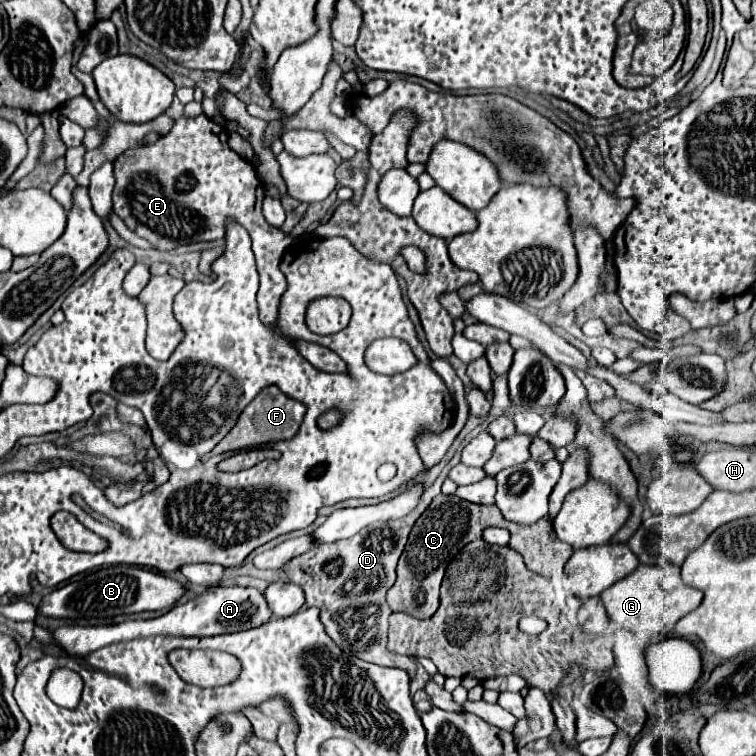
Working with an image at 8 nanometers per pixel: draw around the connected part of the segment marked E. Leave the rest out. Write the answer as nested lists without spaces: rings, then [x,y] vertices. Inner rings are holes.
[[[199,115],[195,119],[181,117],[177,119],[171,133],[161,137],[157,143],[139,145],[121,153],[121,157],[117,157],[117,161],[113,163],[113,175],[117,179],[113,197],[115,213],[125,221],[125,225],[133,233],[147,239],[153,245],[153,249],[159,251],[171,251],[177,245],[187,245],[187,243],[219,241],[225,237],[225,223],[237,221],[249,231],[253,245],[261,249],[259,277],[265,277],[265,281],[269,281],[269,273],[265,273],[265,269],[269,269],[269,261],[281,261],[283,253],[277,253],[277,245],[269,249],[269,225],[261,215],[261,201],[265,197],[265,187],[259,181],[255,167],[229,149],[227,137],[229,137],[227,129],[205,115]]]

